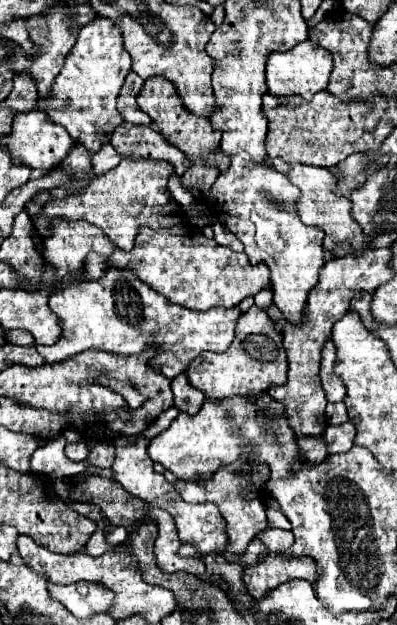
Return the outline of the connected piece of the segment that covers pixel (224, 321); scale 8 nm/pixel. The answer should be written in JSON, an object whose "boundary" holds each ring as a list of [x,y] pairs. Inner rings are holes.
{"boundary":[[[107,270],[99,280],[81,280],[65,288],[55,288],[49,296],[49,308],[63,322],[63,334],[53,346],[37,346],[45,362],[63,362],[91,348],[115,356],[135,356],[147,346],[155,346],[161,352],[149,364],[167,378],[185,372],[187,364],[203,350],[225,352],[233,340],[235,320],[241,314],[239,308],[211,308],[205,312],[179,308],[163,300],[157,292],[151,292],[151,288],[127,270]]]}

